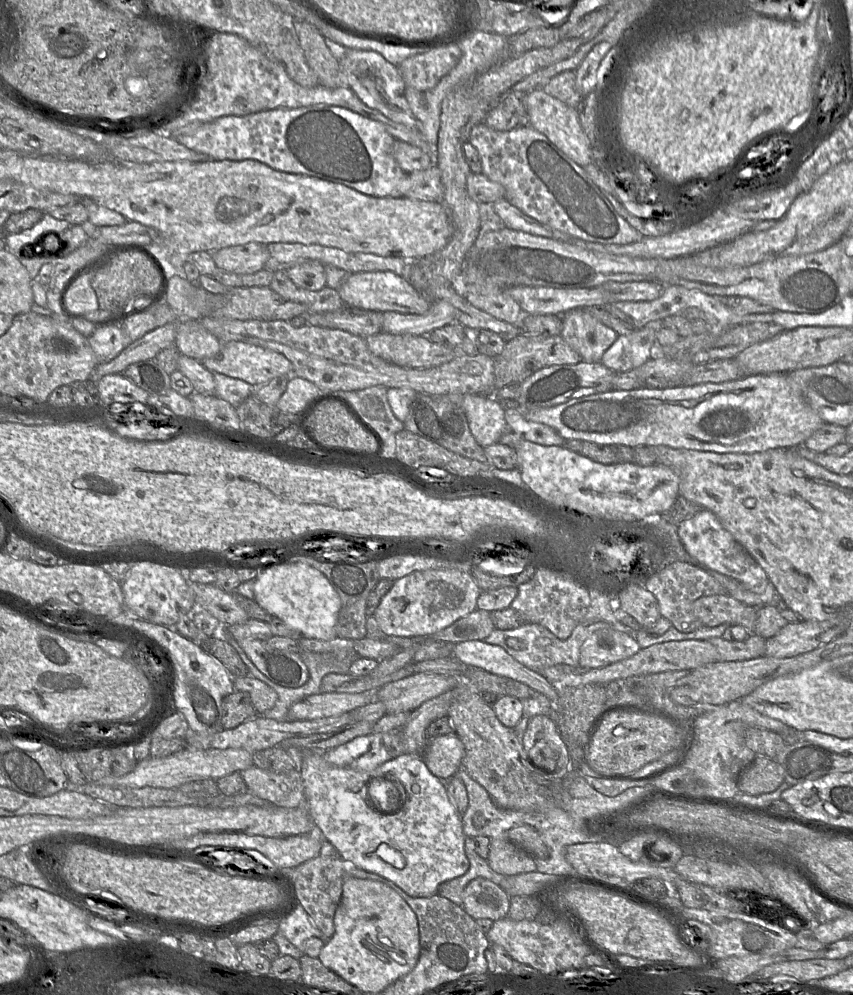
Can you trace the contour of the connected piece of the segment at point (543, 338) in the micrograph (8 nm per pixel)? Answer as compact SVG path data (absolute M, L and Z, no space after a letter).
M519 334L506 339L503 351L493 357L496 389L511 382L521 382L536 370L556 364L576 364L583 361L561 335L524 335Z

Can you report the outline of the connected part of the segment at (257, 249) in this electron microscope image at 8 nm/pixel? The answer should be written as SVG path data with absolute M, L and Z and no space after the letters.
M250 242L234 245L212 252L215 265L224 271L252 274L264 268L269 259L266 244Z

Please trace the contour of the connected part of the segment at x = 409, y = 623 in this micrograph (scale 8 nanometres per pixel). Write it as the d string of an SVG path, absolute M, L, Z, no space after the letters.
M456 569L416 571L393 581L373 616L387 636L428 636L450 626L477 609L481 590L469 572Z

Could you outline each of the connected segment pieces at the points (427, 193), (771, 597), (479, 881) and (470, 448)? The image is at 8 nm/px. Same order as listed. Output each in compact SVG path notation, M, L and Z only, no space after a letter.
M431 167L406 173L401 183L401 196L427 202L441 202L444 188L439 169Z
M702 509L694 516L681 521L677 526L677 534L685 551L694 562L706 569L729 576L759 594L759 607L774 602L777 596L776 589L766 572L723 527L713 512Z
M477 877L462 892L462 908L474 920L488 918L493 921L507 917L511 897L494 882Z
M417 392L409 404L408 415L403 423L404 429L422 436L456 454L488 463L485 451L473 437L463 412L463 399L459 394L427 394Z

